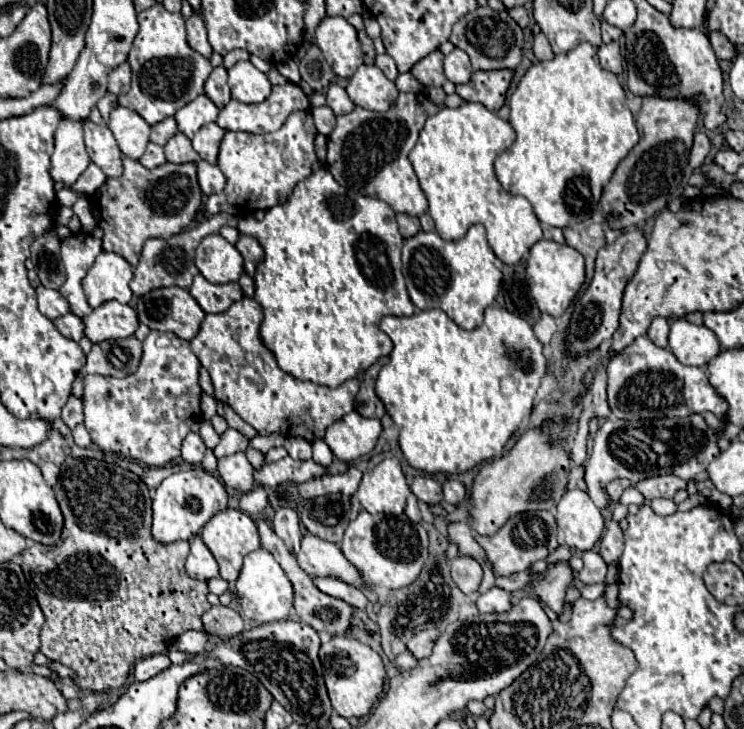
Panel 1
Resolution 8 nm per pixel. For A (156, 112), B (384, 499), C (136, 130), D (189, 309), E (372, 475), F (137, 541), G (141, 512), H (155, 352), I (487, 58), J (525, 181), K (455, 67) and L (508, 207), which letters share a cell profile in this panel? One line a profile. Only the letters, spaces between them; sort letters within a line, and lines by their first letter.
A
B E
C
D
F G
H
I
J
K
L

